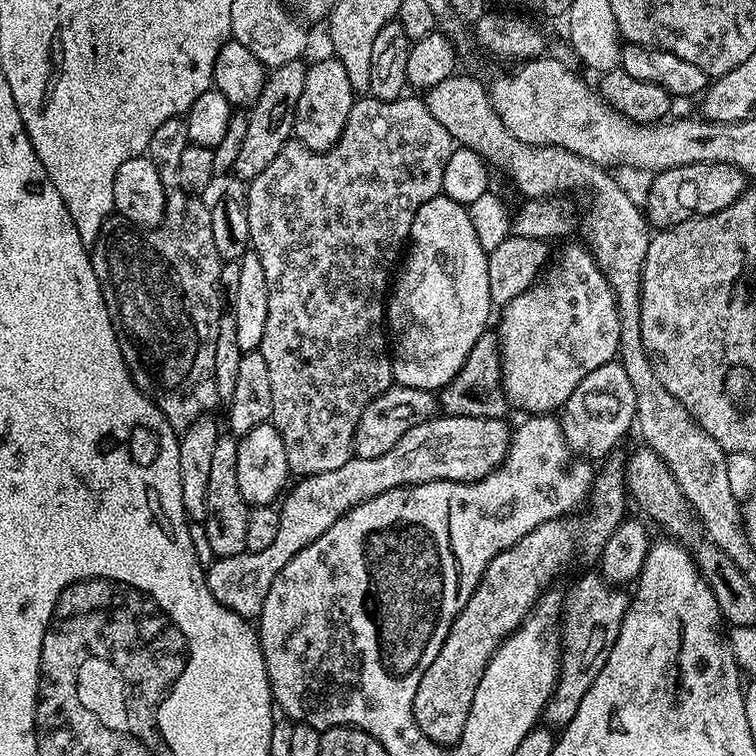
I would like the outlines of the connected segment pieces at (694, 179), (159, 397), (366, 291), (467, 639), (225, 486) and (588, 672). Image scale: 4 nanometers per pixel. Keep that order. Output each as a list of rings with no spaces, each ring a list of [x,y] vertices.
[[[687,164],[655,173],[648,188],[648,201],[642,208],[653,229],[663,230],[693,216],[709,216],[730,206],[746,191],[746,177],[742,170],[729,164]]]
[[[180,116],[162,122],[162,126],[154,130],[154,138],[150,138],[146,154],[158,168],[166,196],[163,222],[147,233],[148,244],[156,251],[156,256],[136,256],[134,237],[109,234],[101,234],[90,252],[94,274],[100,283],[102,298],[108,307],[128,372],[134,383],[156,403],[170,426],[180,434],[196,419],[209,415],[211,408],[221,403],[214,386],[214,346],[218,342],[218,322],[222,311],[222,261],[214,246],[214,233],[210,226],[211,207],[207,203],[204,205],[199,195],[184,191],[178,178],[182,150],[186,150],[189,143],[188,125]]]
[[[364,94],[353,103],[346,118],[346,126],[342,130],[342,138],[338,138],[338,142],[329,152],[315,152],[300,140],[290,139],[286,146],[282,146],[282,150],[278,150],[278,158],[274,158],[274,162],[270,162],[270,166],[266,166],[266,170],[262,170],[262,174],[255,176],[247,185],[246,207],[252,239],[250,248],[258,254],[262,270],[266,270],[266,290],[270,290],[266,330],[262,334],[258,350],[262,358],[266,358],[266,367],[270,370],[270,394],[274,398],[270,422],[276,427],[278,434],[282,434],[288,470],[293,477],[317,476],[326,474],[326,470],[338,470],[338,466],[346,466],[346,462],[353,459],[354,434],[358,430],[358,422],[366,406],[375,396],[382,395],[394,383],[390,336],[386,331],[386,297],[389,295],[390,281],[401,259],[402,249],[408,243],[410,226],[414,222],[414,214],[418,214],[418,206],[422,206],[422,202],[430,202],[430,198],[441,195],[442,174],[446,174],[446,162],[453,147],[454,141],[446,126],[442,126],[442,122],[438,122],[438,118],[430,114],[423,99],[415,100],[411,94],[405,94],[399,100],[379,100],[371,94]]]
[[[612,458],[604,466],[592,477],[592,491],[586,501],[588,513],[578,522],[572,518],[548,520],[498,553],[486,566],[465,608],[454,618],[437,657],[422,674],[412,707],[422,734],[435,744],[451,746],[462,738],[474,702],[474,690],[478,690],[484,667],[500,643],[532,615],[540,597],[555,585],[552,583],[567,570],[578,552],[585,548],[592,554],[599,553],[600,548],[606,546],[606,538],[610,538],[626,518],[626,485],[621,461]]]
[[[220,434],[211,456],[210,479],[207,481],[206,516],[202,523],[204,540],[216,558],[237,556],[248,551],[246,546],[246,518],[250,505],[238,490],[239,439],[231,434]]]
[[[592,572],[586,573],[564,598],[564,611],[558,629],[560,676],[542,717],[543,723],[552,730],[563,730],[574,714],[578,714],[578,706],[582,706],[586,690],[594,686],[594,678],[598,678],[602,666],[606,666],[606,658],[610,658],[610,650],[614,650],[614,642],[628,613],[629,593],[623,587],[608,584],[603,576]]]

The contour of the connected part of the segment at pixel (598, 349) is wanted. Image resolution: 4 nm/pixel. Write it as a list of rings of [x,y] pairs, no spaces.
[[[583,243],[568,244],[560,252],[560,257],[543,273],[542,282],[536,282],[527,292],[518,294],[499,313],[500,328],[498,327],[498,339],[500,341],[500,357],[502,359],[502,371],[500,380],[504,384],[504,395],[508,398],[508,403],[513,409],[525,408],[528,412],[552,412],[564,407],[566,398],[574,394],[574,386],[590,374],[590,370],[598,370],[598,366],[611,364],[617,359],[620,350],[620,323],[618,322],[618,309],[616,309],[616,299],[608,285],[608,279],[602,274],[602,270],[596,264],[596,259],[592,256],[591,251]]]

